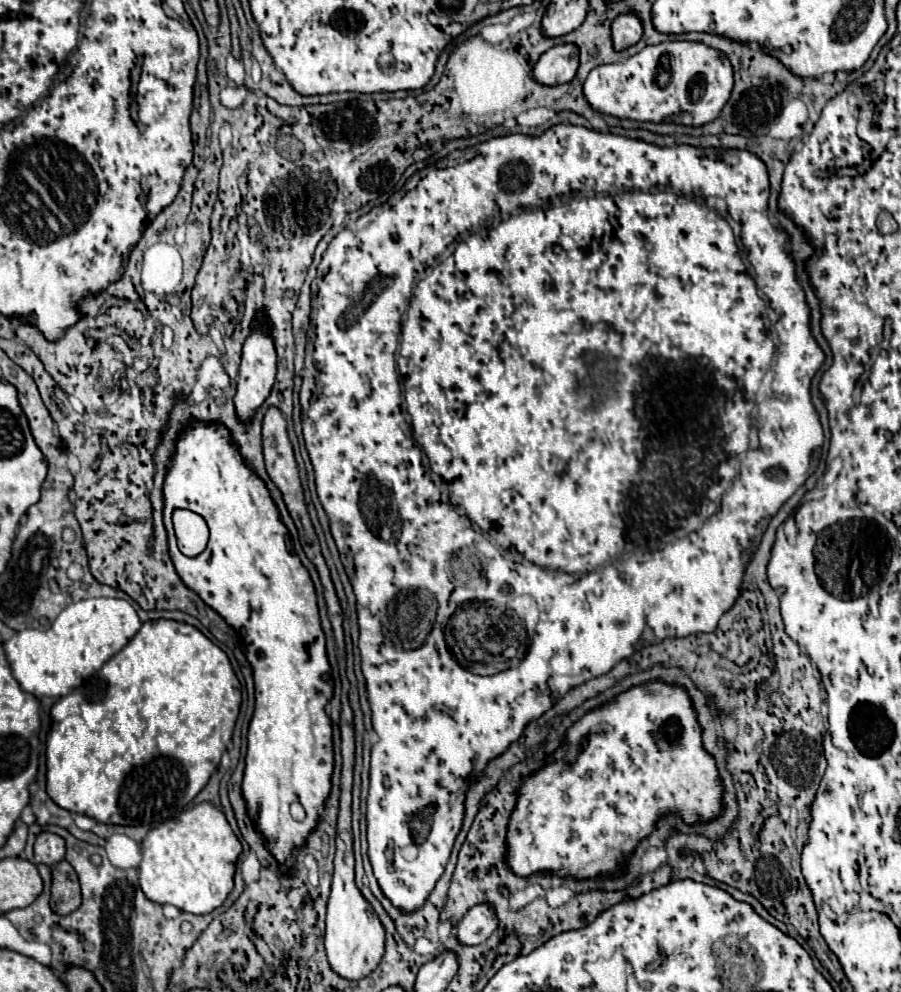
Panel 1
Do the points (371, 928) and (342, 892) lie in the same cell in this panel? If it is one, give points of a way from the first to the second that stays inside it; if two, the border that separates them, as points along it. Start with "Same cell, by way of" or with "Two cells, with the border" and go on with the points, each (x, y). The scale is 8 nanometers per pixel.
Same cell, by way of (355, 911)

